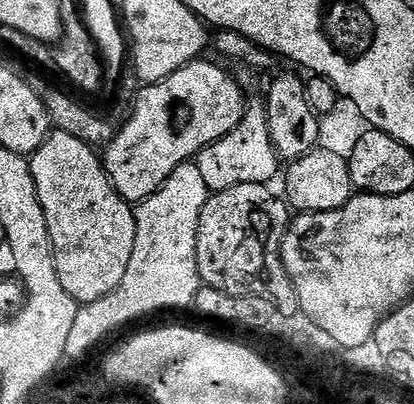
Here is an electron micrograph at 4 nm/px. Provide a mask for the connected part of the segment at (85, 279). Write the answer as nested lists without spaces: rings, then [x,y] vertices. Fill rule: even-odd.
[[[54,131],[28,157],[29,169],[35,182],[35,190],[39,194],[39,202],[43,206],[43,214],[47,218],[47,230],[53,247],[55,270],[59,274],[59,282],[63,282],[63,290],[71,294],[78,305],[85,305],[111,294],[123,280],[131,261],[131,252],[135,247],[136,218],[129,201],[123,199],[110,182],[105,172],[102,157],[97,156],[90,145],[66,132]]]

